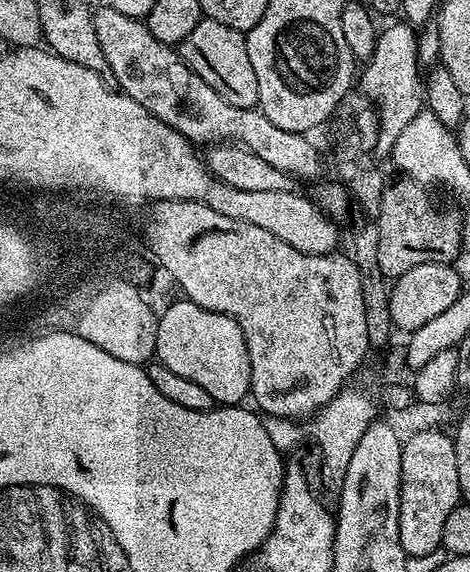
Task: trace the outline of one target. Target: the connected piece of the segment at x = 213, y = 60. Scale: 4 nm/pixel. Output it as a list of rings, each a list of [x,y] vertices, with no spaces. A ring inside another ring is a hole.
[[[203,17],[196,29],[192,29],[188,37],[184,37],[180,54],[192,73],[212,85],[212,89],[216,89],[216,93],[220,93],[224,101],[241,107],[258,107],[256,72],[253,71],[252,60],[248,57],[248,45],[243,32],[228,29],[228,25],[220,25],[220,21]]]

